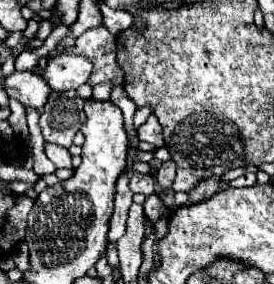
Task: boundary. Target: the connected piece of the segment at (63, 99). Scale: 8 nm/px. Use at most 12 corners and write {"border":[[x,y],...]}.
{"border":[[73,90],[51,92],[39,122],[45,142],[69,148],[85,120]]}

